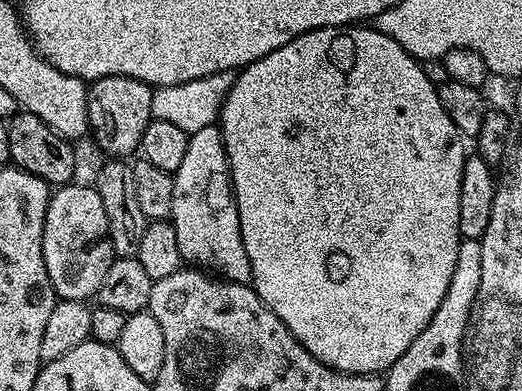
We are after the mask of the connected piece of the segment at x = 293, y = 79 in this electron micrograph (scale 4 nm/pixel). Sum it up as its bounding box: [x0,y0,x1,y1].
[220,24,468,375]

